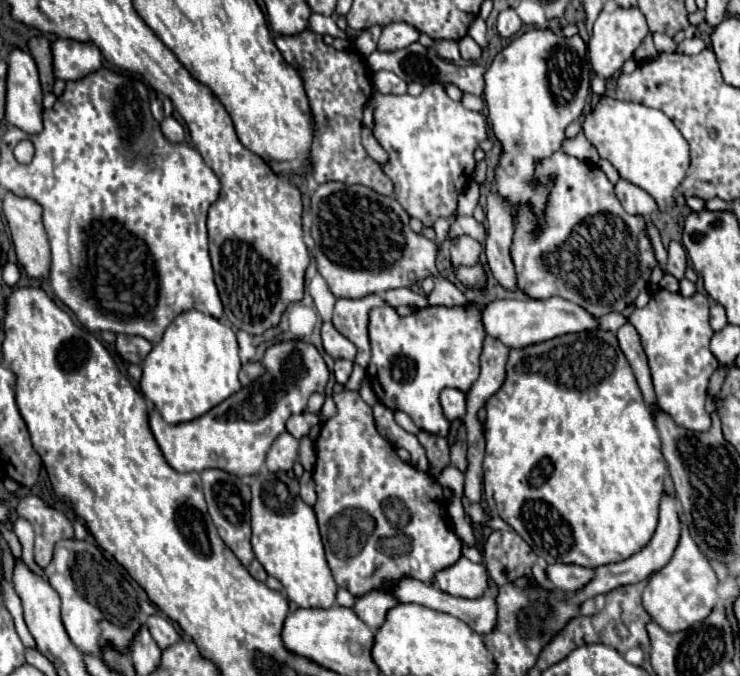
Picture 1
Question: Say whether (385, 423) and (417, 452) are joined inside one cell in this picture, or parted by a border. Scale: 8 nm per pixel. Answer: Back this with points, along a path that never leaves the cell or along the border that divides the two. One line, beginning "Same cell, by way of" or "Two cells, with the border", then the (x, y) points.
Same cell, by way of (402, 435)

